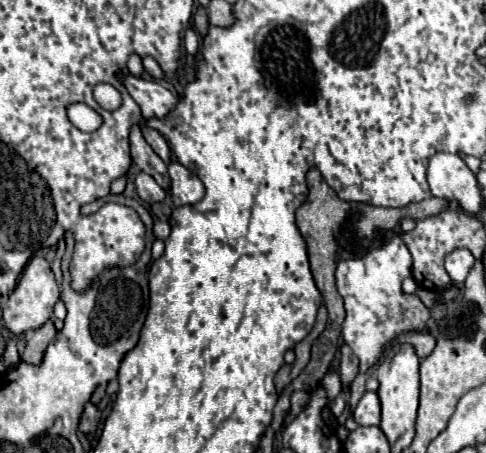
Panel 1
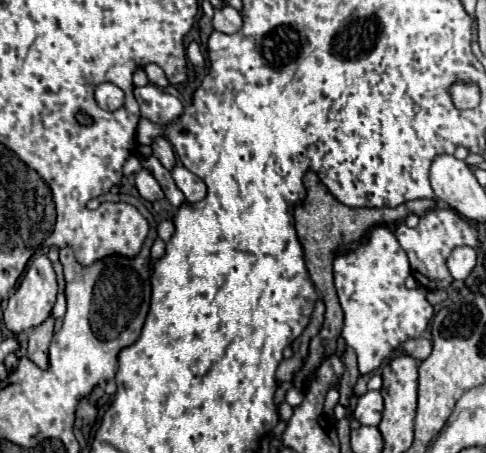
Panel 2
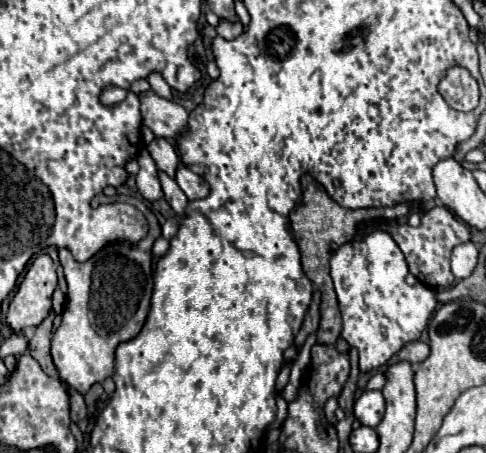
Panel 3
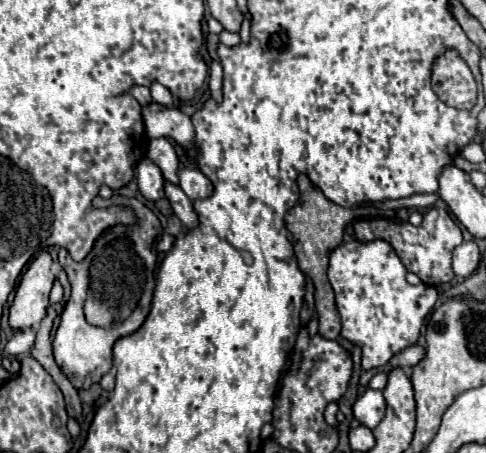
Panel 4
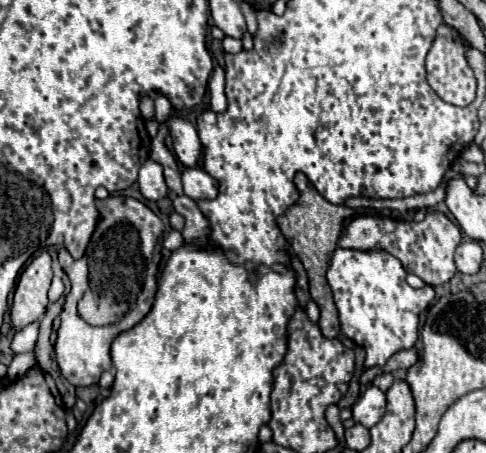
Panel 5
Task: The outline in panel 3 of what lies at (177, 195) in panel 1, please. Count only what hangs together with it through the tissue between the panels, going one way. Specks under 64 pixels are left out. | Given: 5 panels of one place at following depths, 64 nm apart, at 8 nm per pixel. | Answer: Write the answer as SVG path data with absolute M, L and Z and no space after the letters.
M180 164L176 170L176 182L182 188L182 192L188 196L188 200L206 198L210 192L208 182L204 178L200 178L198 174L194 174L192 170L188 170L184 164Z

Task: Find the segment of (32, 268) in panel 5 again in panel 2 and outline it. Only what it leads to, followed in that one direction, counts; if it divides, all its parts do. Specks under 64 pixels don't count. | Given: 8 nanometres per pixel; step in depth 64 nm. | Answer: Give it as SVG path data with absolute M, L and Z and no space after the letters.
M36 256L30 260L24 278L20 280L16 292L10 296L8 306L4 310L4 324L8 330L12 330L14 334L26 332L30 328L40 326L52 312L52 306L56 302L56 294L58 294L58 286L56 286L56 274L52 270L52 264L46 256Z

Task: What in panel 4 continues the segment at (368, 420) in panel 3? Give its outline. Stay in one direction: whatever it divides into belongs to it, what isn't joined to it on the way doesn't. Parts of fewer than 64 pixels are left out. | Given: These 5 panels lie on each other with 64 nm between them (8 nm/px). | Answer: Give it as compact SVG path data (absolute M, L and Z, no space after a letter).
M366 390L354 404L354 418L368 428L376 428L386 412L386 400L380 390Z

